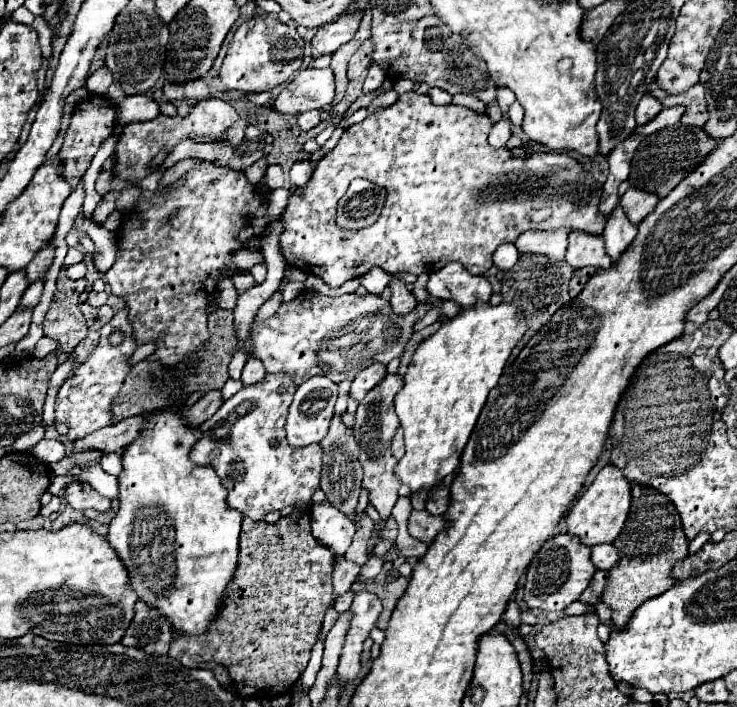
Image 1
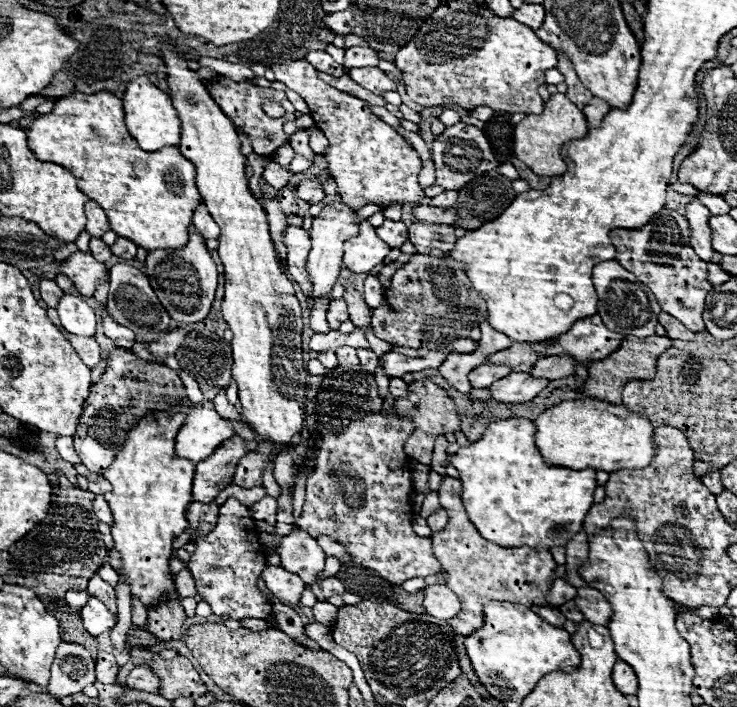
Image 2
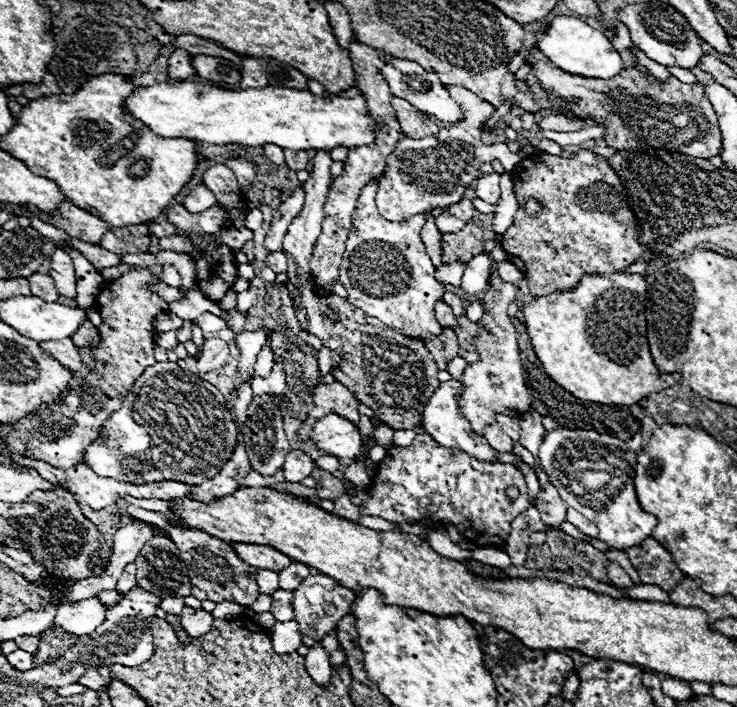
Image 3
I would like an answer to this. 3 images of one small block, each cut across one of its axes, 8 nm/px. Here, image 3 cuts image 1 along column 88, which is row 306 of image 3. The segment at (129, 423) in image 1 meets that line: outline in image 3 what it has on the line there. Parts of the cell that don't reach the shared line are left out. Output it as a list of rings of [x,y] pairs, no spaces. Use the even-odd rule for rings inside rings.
[[[436,302],[434,306],[434,314],[436,314],[436,320],[442,324],[442,326],[448,326],[448,328],[454,328],[456,326],[456,316],[452,314],[452,308],[446,304],[446,302]]]

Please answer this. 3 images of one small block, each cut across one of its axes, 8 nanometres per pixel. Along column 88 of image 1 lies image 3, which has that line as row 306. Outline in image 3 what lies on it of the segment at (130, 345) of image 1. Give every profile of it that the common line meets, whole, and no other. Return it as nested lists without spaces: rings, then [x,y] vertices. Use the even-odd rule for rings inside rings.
[[[374,178],[360,190],[352,214],[352,228],[338,268],[338,278],[348,292],[346,300],[404,336],[438,336],[442,326],[434,318],[434,304],[442,300],[446,286],[434,278],[436,266],[422,242],[424,214],[416,214],[402,224],[384,220],[374,204],[378,182],[380,178]]]

